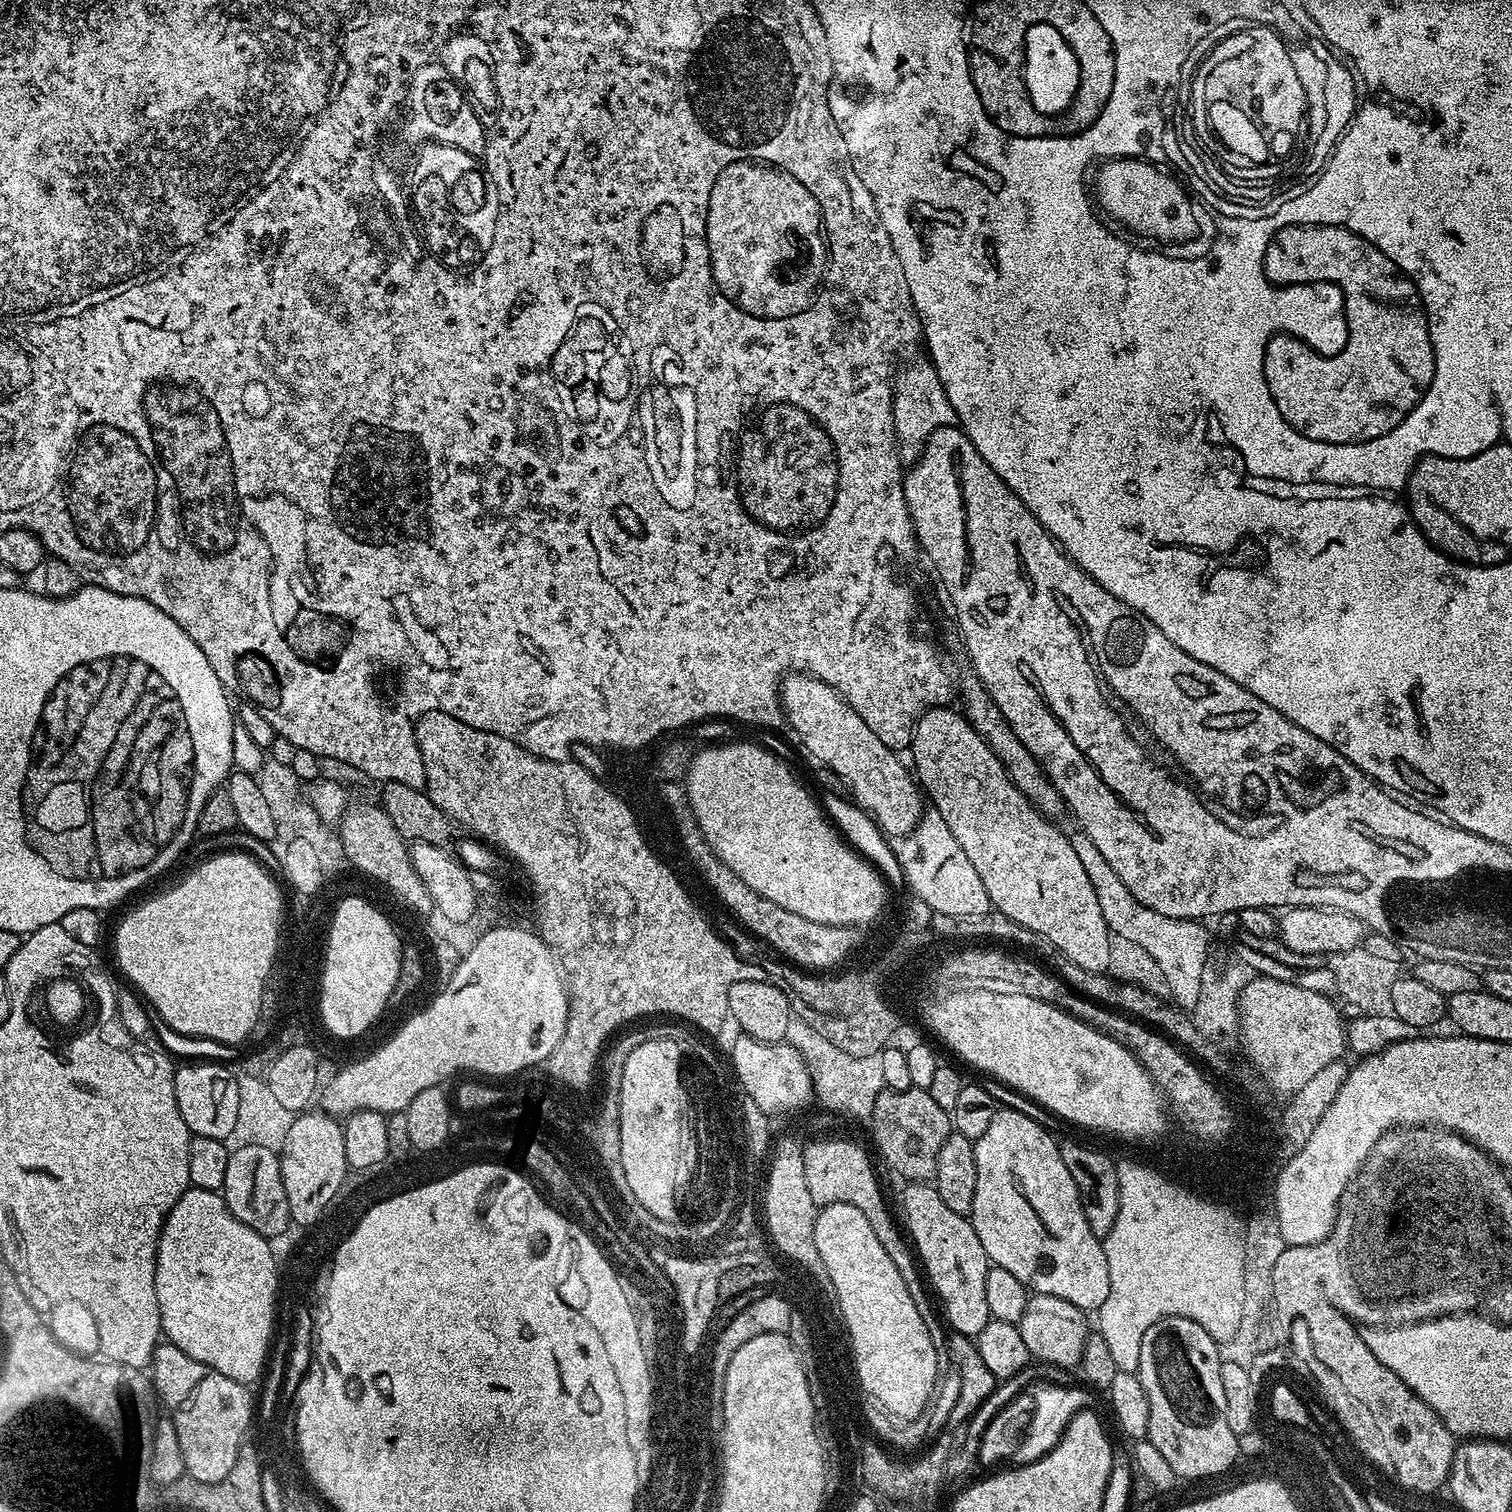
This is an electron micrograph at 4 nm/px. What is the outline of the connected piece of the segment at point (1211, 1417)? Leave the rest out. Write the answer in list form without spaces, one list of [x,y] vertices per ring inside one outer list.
[[[1164,1316],[1146,1334],[1142,1334],[1140,1371],[1138,1373],[1150,1406],[1146,1439],[1174,1466],[1177,1477],[1190,1481],[1203,1476],[1219,1477],[1238,1460],[1237,1437],[1226,1422],[1226,1394],[1222,1391],[1221,1345],[1198,1322],[1181,1316]]]

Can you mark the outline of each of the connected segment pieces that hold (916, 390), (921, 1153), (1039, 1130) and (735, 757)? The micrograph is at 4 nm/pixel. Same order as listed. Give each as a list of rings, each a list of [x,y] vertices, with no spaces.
[[[923,359],[912,360],[905,368],[903,365],[897,371],[892,386],[896,447],[900,449],[903,463],[908,466],[919,459],[929,436],[939,428],[950,428],[957,423],[954,406],[950,406],[950,398],[946,398],[946,390],[942,390],[942,378],[938,378],[931,359]]]
[[[923,1088],[883,1091],[874,1102],[870,1127],[880,1156],[908,1182],[928,1182],[936,1175],[938,1152],[953,1131],[950,1113],[942,1110]]]
[[[1000,1106],[997,1107],[994,1119],[990,1121],[990,1127],[986,1129],[986,1134],[982,1134],[982,1138],[978,1138],[974,1143],[978,1166],[978,1186],[974,1186],[974,1206],[970,1219],[974,1226],[974,1234],[978,1234],[978,1242],[982,1242],[982,1250],[986,1250],[989,1261],[995,1267],[1010,1270],[1010,1274],[1014,1274],[1018,1282],[1028,1287],[1029,1293],[1054,1295],[1083,1310],[1089,1310],[1089,1308],[1098,1310],[1102,1302],[1106,1302],[1106,1294],[1110,1294],[1110,1270],[1106,1266],[1106,1254],[1101,1237],[1096,1236],[1094,1230],[1090,1230],[1090,1222],[1084,1213],[1084,1198],[1080,1195],[1080,1188],[1074,1182],[1074,1178],[1070,1178],[1070,1170],[1066,1170],[1066,1162],[1062,1162],[1057,1137],[1052,1137],[1034,1117],[1027,1116],[1026,1113],[1019,1112],[1016,1108]]]
[[[724,742],[719,746],[702,747],[704,749],[696,757],[691,757],[690,763],[686,768],[686,772],[688,772],[687,807],[692,810],[694,817],[697,819],[698,826],[701,827],[702,834],[705,836],[706,842],[713,848],[716,857],[726,866],[730,866],[730,870],[734,870],[734,874],[738,874],[738,878],[742,878],[742,882],[746,882],[746,886],[750,886],[750,890],[762,894],[762,898],[770,898],[770,902],[775,902],[776,905],[782,906],[782,910],[790,910],[794,914],[802,914],[802,918],[810,918],[810,922],[822,922],[823,924],[850,928],[861,926],[860,924],[868,924],[871,920],[878,919],[880,911],[884,908],[884,890],[886,891],[886,884],[881,879],[881,875],[876,871],[875,867],[849,845],[836,830],[832,821],[825,815],[824,809],[818,803],[817,797],[812,797],[796,781],[795,774],[774,753],[767,752],[766,749],[759,748],[756,744],[728,743]]]

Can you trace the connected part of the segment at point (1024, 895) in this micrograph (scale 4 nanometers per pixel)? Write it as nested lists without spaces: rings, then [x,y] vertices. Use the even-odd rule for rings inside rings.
[[[952,706],[929,708],[916,723],[910,755],[915,779],[926,793],[931,807],[942,814],[946,826],[950,826],[954,842],[958,842],[966,858],[970,858],[978,878],[982,878],[992,908],[1006,914],[1006,918],[1018,922],[1018,926],[1030,930],[1035,936],[1049,940],[1060,953],[1070,958],[1070,962],[1082,966],[1082,970],[1107,973],[1113,934],[1102,916],[1089,875],[1068,840],[1068,832],[1059,832],[1052,825],[1055,823],[1037,810],[1018,786],[1014,786],[994,750],[990,750],[988,743],[976,733],[972,723],[957,709],[955,712]]]

